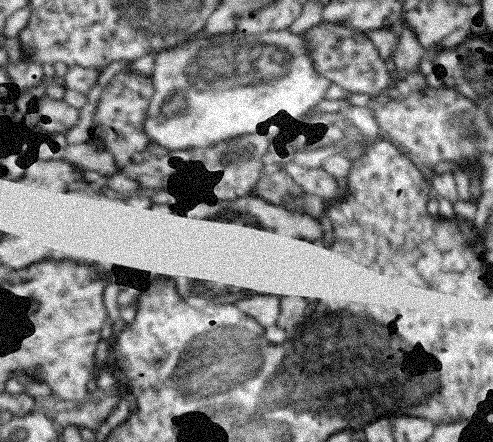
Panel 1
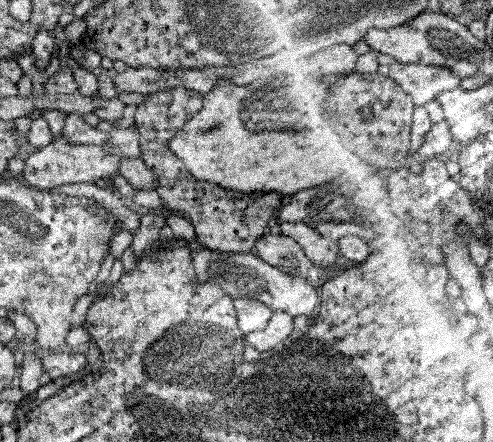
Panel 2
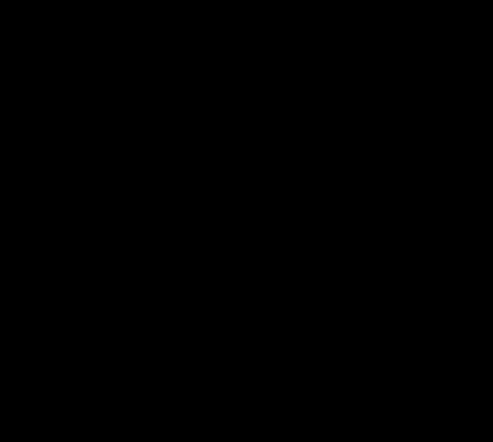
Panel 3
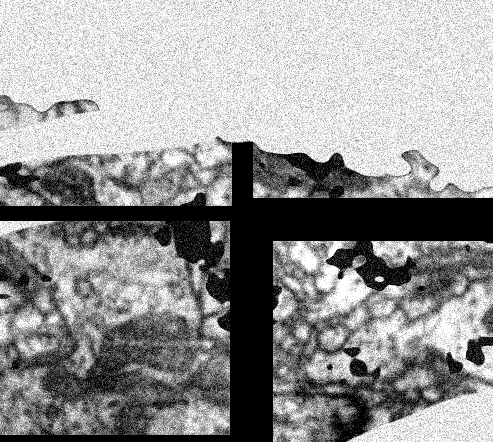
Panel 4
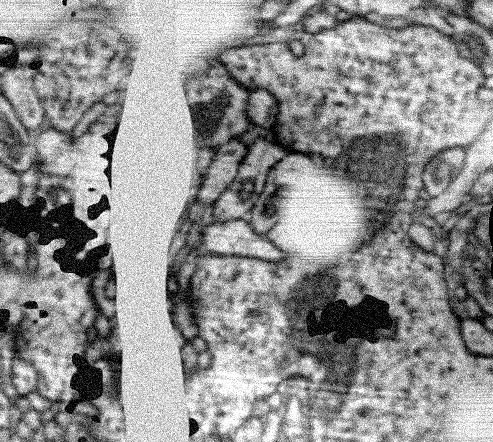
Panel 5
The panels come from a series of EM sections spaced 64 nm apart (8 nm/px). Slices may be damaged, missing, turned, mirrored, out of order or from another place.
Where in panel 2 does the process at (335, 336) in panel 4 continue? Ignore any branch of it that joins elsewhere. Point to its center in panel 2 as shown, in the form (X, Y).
(77, 131)

